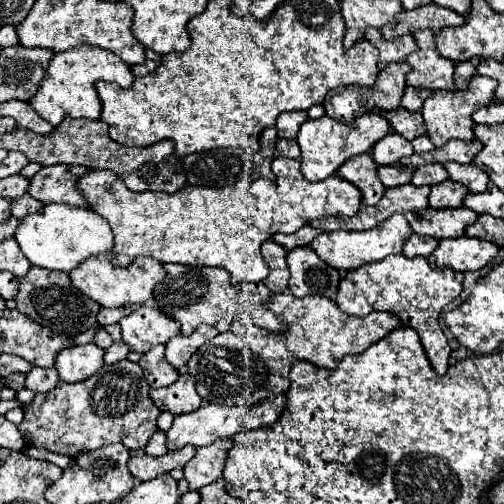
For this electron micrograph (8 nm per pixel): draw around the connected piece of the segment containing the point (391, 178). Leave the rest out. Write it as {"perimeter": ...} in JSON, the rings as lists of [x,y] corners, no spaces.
{"perimeter":[[[394,163],[394,165],[386,165],[386,167],[378,167],[378,175],[386,187],[398,187],[398,185],[406,185],[412,181],[414,169]]]}

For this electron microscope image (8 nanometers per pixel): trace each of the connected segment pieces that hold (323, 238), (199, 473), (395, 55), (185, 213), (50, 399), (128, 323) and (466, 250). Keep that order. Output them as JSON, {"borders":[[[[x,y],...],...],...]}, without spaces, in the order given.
{"borders":[[[[396,213],[394,217],[388,217],[386,221],[378,223],[376,227],[372,227],[368,231],[332,231],[332,233],[320,233],[320,237],[316,237],[312,241],[312,249],[330,267],[334,267],[338,271],[350,271],[350,269],[358,269],[360,265],[366,265],[366,263],[382,261],[388,255],[402,253],[402,247],[404,247],[406,239],[410,235],[412,235],[410,223],[406,221],[406,217],[402,213],[400,215]]],[[[232,439],[214,441],[208,447],[198,447],[196,455],[190,463],[184,467],[184,477],[190,483],[190,489],[200,489],[212,481],[216,481],[222,475],[228,449],[234,445]]],[[[366,29],[364,35],[378,51],[380,51],[380,61],[378,61],[378,69],[384,69],[388,63],[396,63],[396,61],[406,61],[408,53],[414,53],[414,49],[418,49],[418,45],[414,43],[412,35],[404,35],[398,37],[394,41],[388,41],[382,37],[380,29]]],[[[274,159],[274,161],[272,161],[272,171],[274,171],[274,175],[276,175],[274,181],[270,181],[270,179],[256,179],[252,181],[252,183],[246,183],[248,180],[242,179],[240,183],[236,183],[236,185],[232,185],[232,187],[192,187],[192,185],[188,185],[188,187],[176,191],[176,193],[156,193],[156,191],[132,193],[130,189],[126,189],[126,185],[124,185],[124,181],[122,181],[120,177],[114,177],[114,173],[110,173],[110,171],[106,169],[106,171],[90,171],[90,173],[86,173],[86,175],[78,181],[78,189],[82,189],[82,193],[84,193],[84,197],[88,199],[90,207],[92,207],[98,215],[102,215],[102,217],[110,223],[110,227],[112,227],[112,233],[114,233],[114,249],[112,249],[114,257],[112,257],[112,263],[114,263],[114,265],[122,265],[122,267],[124,267],[124,265],[132,265],[132,261],[134,261],[136,257],[148,255],[148,257],[154,257],[154,259],[158,259],[158,261],[162,261],[162,263],[182,263],[182,265],[192,265],[192,267],[220,267],[220,269],[226,269],[226,271],[230,273],[230,283],[236,285],[236,283],[244,283],[244,281],[264,281],[264,279],[268,277],[268,265],[266,265],[266,261],[264,261],[264,257],[262,257],[262,253],[260,253],[260,247],[262,247],[264,241],[272,239],[274,233],[294,233],[294,231],[298,231],[302,225],[308,225],[310,221],[322,219],[322,217],[326,217],[326,215],[350,215],[350,217],[352,217],[354,213],[358,213],[358,209],[360,209],[360,205],[362,205],[362,193],[358,193],[358,187],[350,185],[346,179],[342,179],[342,177],[338,177],[338,175],[334,175],[334,177],[326,179],[326,181],[320,181],[320,183],[310,183],[310,181],[306,181],[306,179],[302,177],[302,173],[300,173],[300,163],[298,163],[298,159]]],[[[124,359],[114,365],[102,365],[98,373],[82,383],[60,381],[52,391],[36,393],[34,401],[24,409],[24,421],[18,429],[28,445],[72,459],[110,443],[122,443],[128,449],[144,449],[158,431],[156,419],[160,415],[148,391],[150,385],[138,363]]],[[[140,305],[130,315],[122,317],[122,341],[126,341],[132,351],[146,353],[160,343],[168,343],[178,335],[178,321],[166,317],[154,305]]],[[[462,235],[456,239],[442,239],[428,261],[434,267],[452,267],[454,271],[478,271],[490,265],[496,259],[498,251],[500,247],[490,241]]]]}

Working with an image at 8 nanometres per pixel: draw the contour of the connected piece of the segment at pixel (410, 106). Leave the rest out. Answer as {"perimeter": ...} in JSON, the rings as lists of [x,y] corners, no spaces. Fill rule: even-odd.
{"perimeter":[[[408,87],[404,91],[404,97],[402,97],[402,107],[408,109],[408,111],[420,111],[422,109],[422,103],[430,97],[432,93],[426,91],[426,89],[416,89],[416,87]]]}

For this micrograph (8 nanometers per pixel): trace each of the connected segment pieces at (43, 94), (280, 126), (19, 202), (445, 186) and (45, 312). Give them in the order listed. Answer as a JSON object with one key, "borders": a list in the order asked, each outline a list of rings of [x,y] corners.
{"borders":[[[[78,47],[64,53],[56,53],[50,61],[48,73],[40,83],[38,93],[30,99],[30,105],[38,111],[42,119],[52,123],[54,127],[68,115],[68,117],[84,117],[84,119],[100,119],[100,99],[96,93],[96,81],[114,81],[120,87],[128,89],[134,85],[134,75],[130,67],[114,53],[104,49],[88,49]]],[[[290,111],[290,113],[282,113],[276,119],[276,129],[278,129],[278,137],[282,139],[294,139],[300,125],[308,119],[306,111]]],[[[22,195],[22,197],[12,201],[12,215],[18,217],[18,219],[24,219],[24,217],[28,217],[32,213],[38,213],[42,207],[44,207],[44,203],[38,203],[30,195]]],[[[446,179],[440,185],[430,187],[430,207],[434,209],[448,209],[448,207],[462,207],[464,197],[470,193],[464,185],[458,185],[458,181]]],[[[32,265],[26,277],[22,277],[18,283],[20,283],[20,291],[16,295],[18,311],[36,321],[38,325],[44,325],[50,331],[62,333],[66,337],[76,337],[90,327],[98,327],[96,315],[102,307],[96,301],[90,301],[86,295],[82,295],[80,289],[74,289],[68,273],[54,273]]]]}

